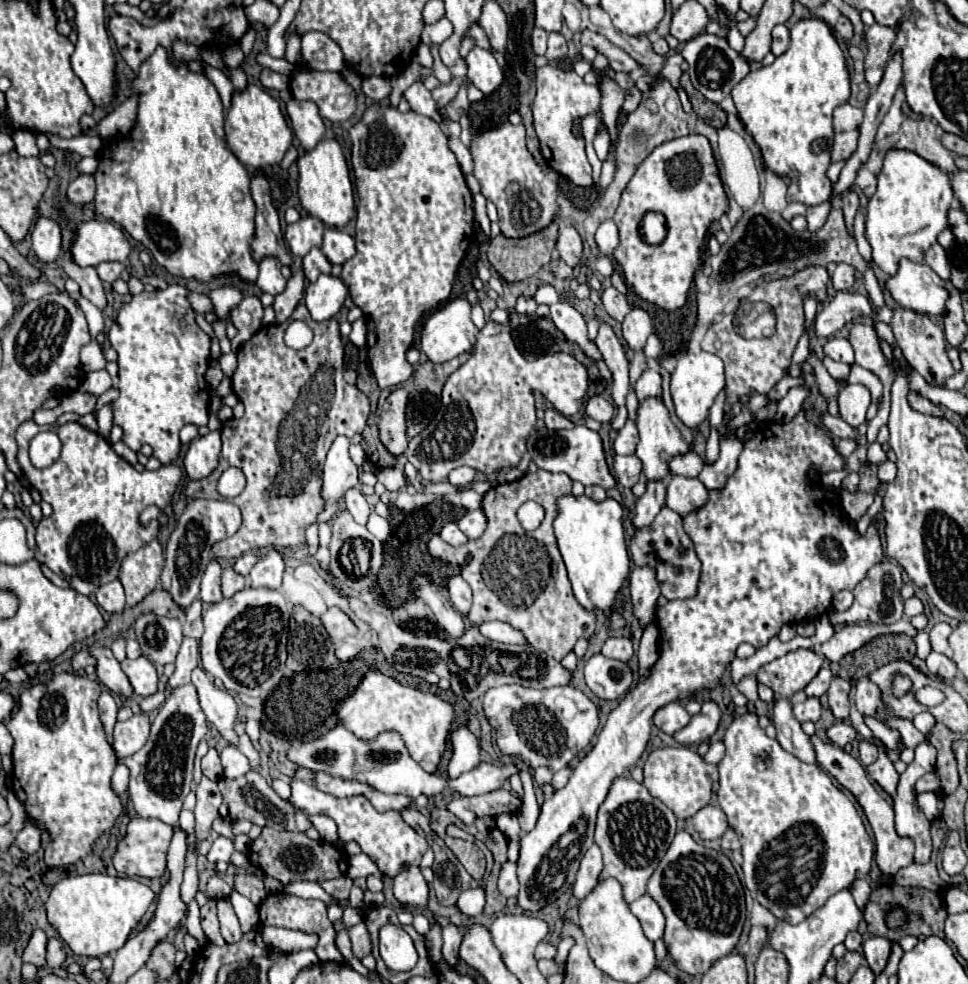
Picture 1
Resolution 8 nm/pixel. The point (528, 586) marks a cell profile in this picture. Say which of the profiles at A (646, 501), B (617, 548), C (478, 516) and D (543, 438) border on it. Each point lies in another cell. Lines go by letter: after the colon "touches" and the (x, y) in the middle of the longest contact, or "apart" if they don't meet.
A: apart
B: touches (562, 558)
C: touches (486, 524)
D: touches (557, 473)

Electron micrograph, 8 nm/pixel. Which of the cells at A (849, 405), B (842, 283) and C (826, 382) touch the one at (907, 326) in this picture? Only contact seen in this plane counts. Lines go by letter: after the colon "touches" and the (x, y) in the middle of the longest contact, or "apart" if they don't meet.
A: apart
B: apart
C: apart

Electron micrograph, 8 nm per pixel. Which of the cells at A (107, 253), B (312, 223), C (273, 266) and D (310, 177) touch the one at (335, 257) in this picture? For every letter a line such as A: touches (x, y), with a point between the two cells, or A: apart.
A: apart
B: touches (322, 237)
C: apart
D: touches (335, 228)

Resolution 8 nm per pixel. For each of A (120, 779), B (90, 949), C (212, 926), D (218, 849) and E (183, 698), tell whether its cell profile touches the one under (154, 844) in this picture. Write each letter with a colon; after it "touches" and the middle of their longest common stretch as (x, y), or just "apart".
A: apart
B: touches (128, 876)
C: apart
D: apart
E: touches (154, 818)

